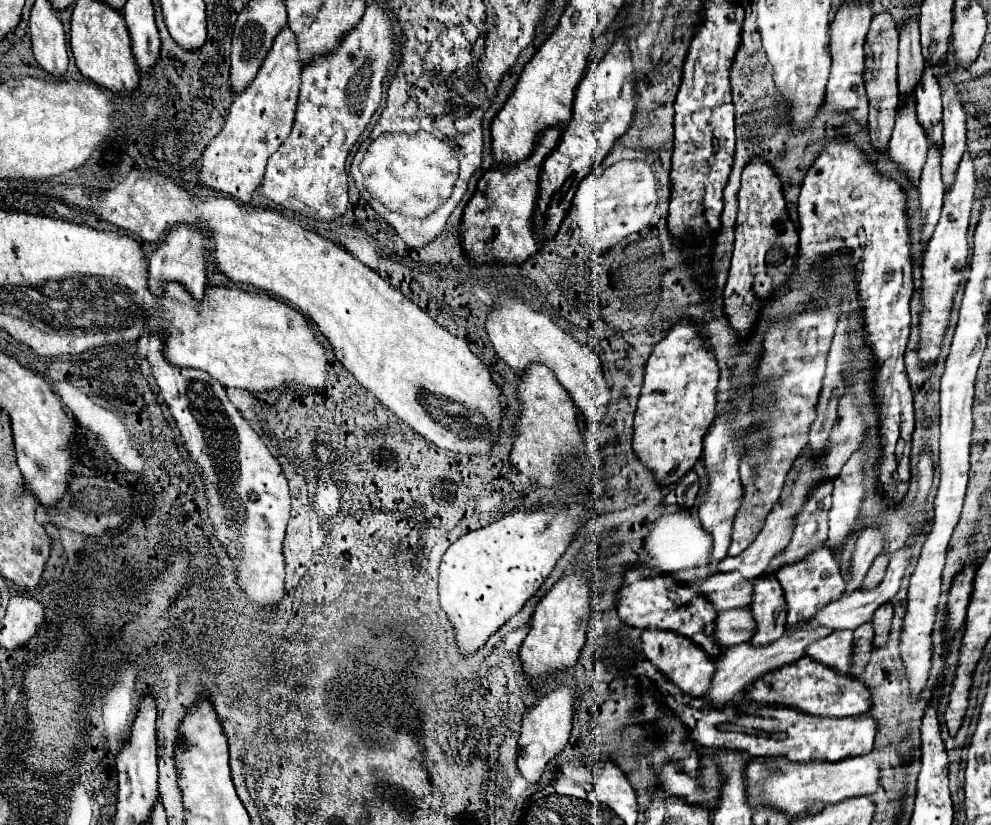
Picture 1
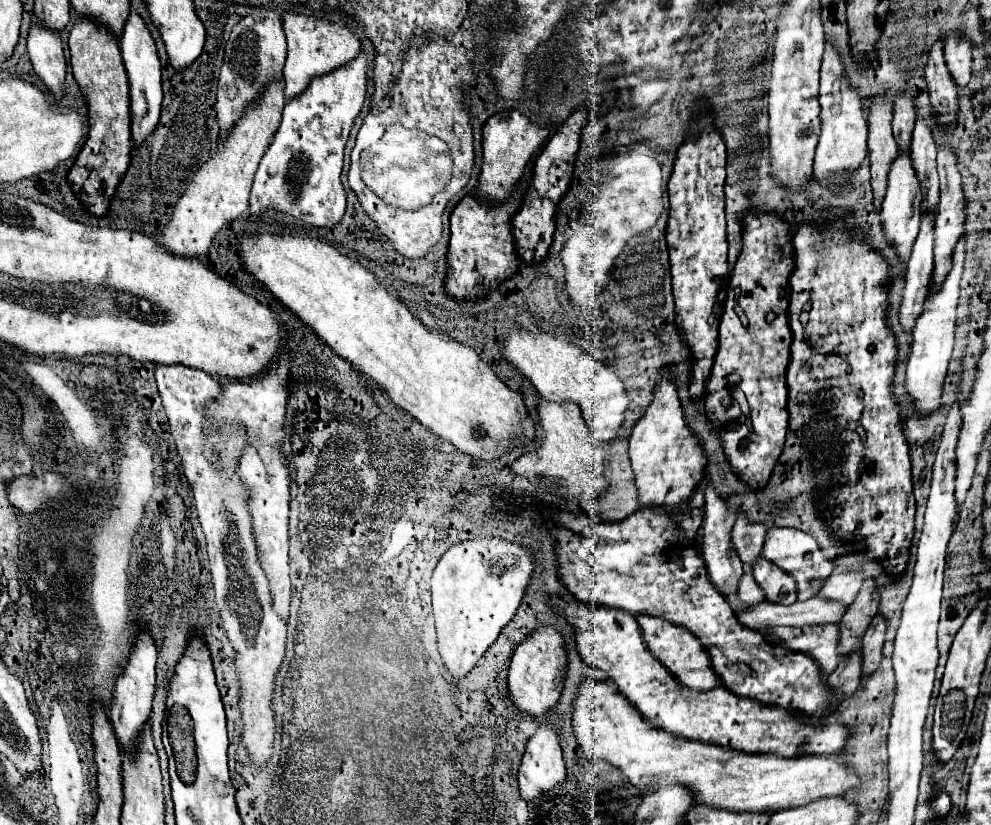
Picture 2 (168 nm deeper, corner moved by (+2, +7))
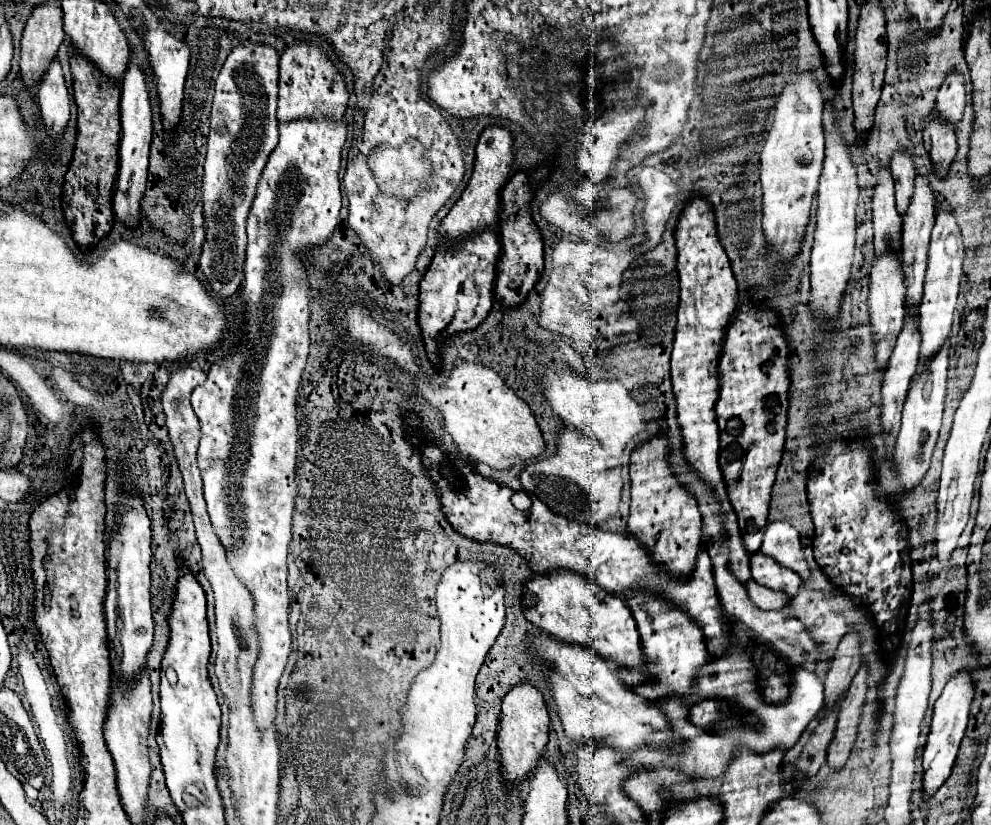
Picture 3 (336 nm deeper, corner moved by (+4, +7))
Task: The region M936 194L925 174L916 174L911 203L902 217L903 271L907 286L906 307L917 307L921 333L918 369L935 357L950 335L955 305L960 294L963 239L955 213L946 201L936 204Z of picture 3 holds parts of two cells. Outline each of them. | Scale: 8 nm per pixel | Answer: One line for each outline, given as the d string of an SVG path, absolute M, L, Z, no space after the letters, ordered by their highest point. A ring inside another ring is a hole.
M916 174L914 180L911 203L907 207L907 213L902 217L902 235L900 238L903 251L903 271L907 286L906 307L920 305L924 289L924 279L928 263L928 248L930 245L931 231L936 222L936 194L925 174Z
M941 199L941 202L937 204L936 222L933 231L931 231L923 294L920 305L917 306L921 333L919 370L922 369L922 365L926 364L927 360L935 357L941 345L946 342L946 338L950 335L956 300L960 294L959 285L963 256L965 256L965 250L963 250L963 239L959 223L948 203Z

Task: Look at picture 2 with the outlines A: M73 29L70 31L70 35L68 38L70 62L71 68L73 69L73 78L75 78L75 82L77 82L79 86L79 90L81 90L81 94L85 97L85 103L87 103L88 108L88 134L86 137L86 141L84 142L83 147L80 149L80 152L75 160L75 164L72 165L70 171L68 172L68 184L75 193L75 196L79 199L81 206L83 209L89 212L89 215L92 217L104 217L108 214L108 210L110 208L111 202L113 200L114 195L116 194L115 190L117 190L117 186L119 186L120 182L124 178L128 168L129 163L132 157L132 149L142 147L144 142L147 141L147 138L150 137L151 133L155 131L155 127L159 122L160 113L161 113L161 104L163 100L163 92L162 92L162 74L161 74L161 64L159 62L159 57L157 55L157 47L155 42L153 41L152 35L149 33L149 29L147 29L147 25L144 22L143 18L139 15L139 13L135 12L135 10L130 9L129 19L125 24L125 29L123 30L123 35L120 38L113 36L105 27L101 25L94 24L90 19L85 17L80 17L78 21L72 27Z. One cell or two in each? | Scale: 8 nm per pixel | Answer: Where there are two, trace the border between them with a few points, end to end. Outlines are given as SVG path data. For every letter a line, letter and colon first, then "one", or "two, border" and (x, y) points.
A: two, border (119, 38), (117, 40), (118, 47), (128, 83), (130, 138), (135, 147)

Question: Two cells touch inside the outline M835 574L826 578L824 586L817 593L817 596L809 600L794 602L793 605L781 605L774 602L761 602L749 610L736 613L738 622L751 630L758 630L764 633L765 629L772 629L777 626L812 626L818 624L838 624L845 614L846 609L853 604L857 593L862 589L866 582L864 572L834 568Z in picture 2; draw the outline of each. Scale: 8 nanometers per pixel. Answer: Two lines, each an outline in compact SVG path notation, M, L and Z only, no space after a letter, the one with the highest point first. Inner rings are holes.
M835 567L834 571L835 574L826 578L817 596L823 600L841 602L841 605L848 608L866 584L864 572L846 570L841 567Z
M815 596L809 600L781 605L774 602L761 602L749 610L736 613L738 622L751 630L764 633L765 629L777 626L812 626L818 624L838 624L847 607L841 602L823 600Z

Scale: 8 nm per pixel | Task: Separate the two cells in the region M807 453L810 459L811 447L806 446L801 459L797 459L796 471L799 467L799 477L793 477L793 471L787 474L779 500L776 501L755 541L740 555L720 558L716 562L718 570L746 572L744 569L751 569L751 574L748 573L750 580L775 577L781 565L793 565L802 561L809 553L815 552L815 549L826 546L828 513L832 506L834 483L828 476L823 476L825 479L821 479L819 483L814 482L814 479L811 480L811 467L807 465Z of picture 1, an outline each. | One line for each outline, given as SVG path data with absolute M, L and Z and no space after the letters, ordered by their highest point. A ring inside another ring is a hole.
M806 446L805 451L801 454L801 459L797 459L796 471L799 467L799 477L793 477L793 471L787 474L787 478L782 489L779 500L776 501L773 510L769 513L765 525L761 532L758 533L755 541L751 543L743 553L737 556L727 556L725 558L720 558L716 562L716 567L720 571L732 571L739 570L746 572L744 569L751 569L751 574L748 573L750 580L756 580L762 578L769 568L770 562L773 557L787 546L788 541L791 539L792 534L792 524L795 514L799 513L800 508L805 500L805 495L808 494L809 487L812 486L814 479L811 480L811 467L807 465L807 453L810 455L812 453L811 447Z
M823 476L819 483L813 482L809 487L808 494L805 495L799 513L795 514L792 524L791 539L783 550L777 552L769 564L769 568L762 578L775 577L777 569L781 565L793 565L802 561L809 553L815 552L815 549L826 546L828 538L828 513L832 506L832 491L834 489L833 480L828 476Z

